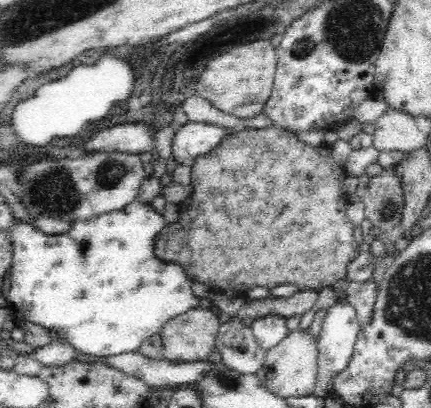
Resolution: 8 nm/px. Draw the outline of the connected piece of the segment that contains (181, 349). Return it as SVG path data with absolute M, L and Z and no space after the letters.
M198 306L168 320L161 329L161 358L176 365L206 360L212 354L212 350L217 348L217 335L221 326L218 315L214 308L203 309Z

